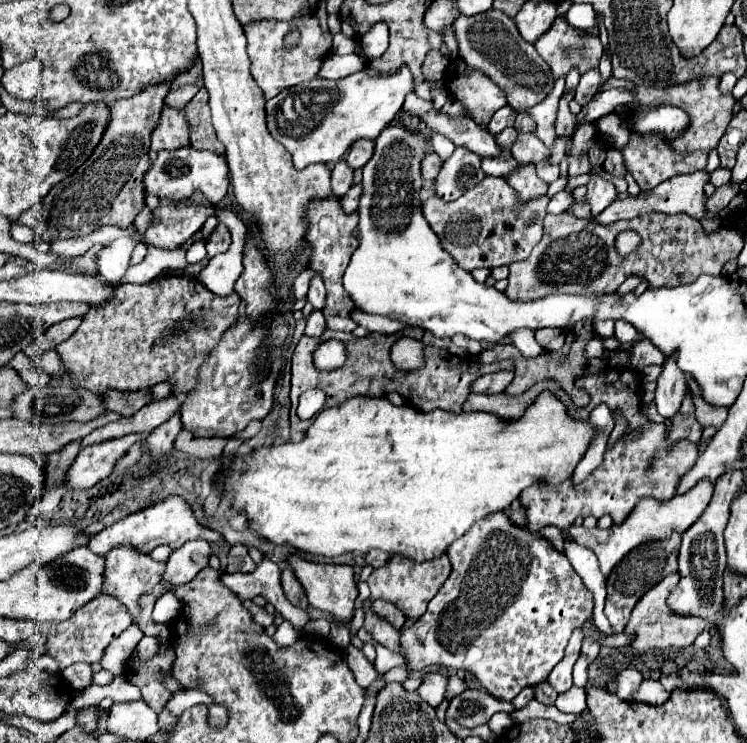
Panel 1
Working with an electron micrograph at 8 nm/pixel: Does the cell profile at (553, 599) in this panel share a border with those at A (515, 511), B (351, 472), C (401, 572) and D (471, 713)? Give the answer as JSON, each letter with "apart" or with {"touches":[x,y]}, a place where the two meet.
{"A":{"touches":[512,522]},"B":{"touches":[471,526]},"C":{"touches":[441,585]},"D":{"touches":[493,696]}}

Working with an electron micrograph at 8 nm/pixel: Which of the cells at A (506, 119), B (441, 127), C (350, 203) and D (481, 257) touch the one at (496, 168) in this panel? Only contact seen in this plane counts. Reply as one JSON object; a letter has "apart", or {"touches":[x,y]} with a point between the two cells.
{"A":"apart","B":{"touches":[491,155]},"C":"apart","D":{"touches":[495,176]}}

